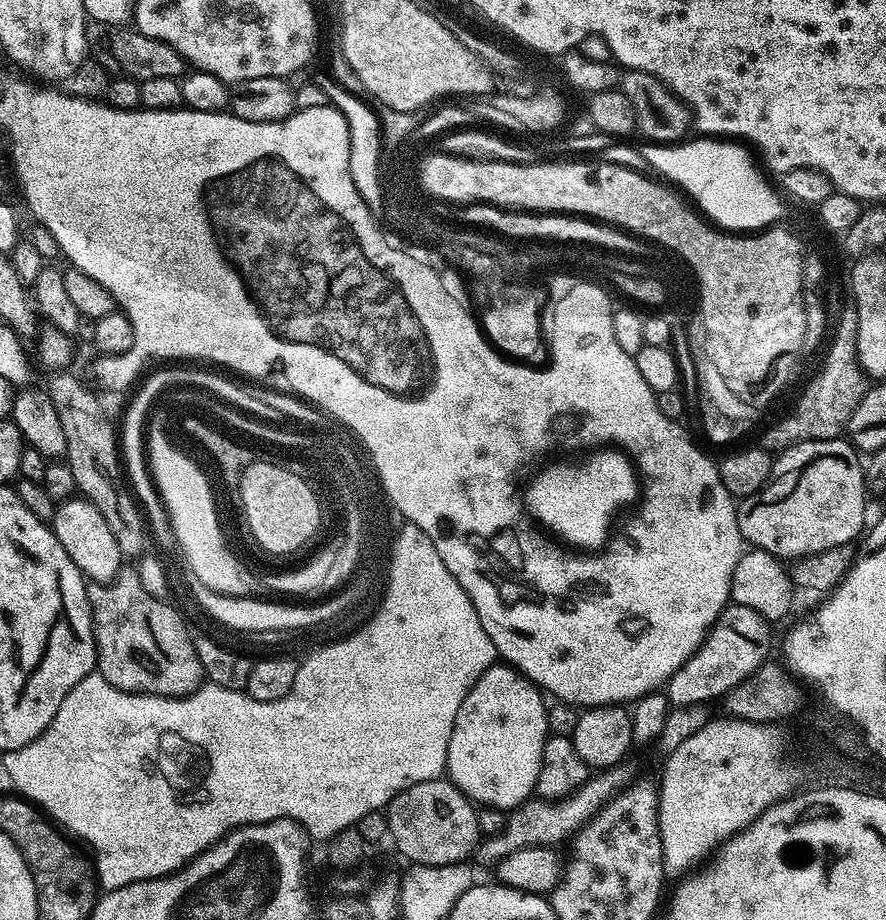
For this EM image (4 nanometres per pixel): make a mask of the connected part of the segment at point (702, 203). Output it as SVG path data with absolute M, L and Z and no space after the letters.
M724 138L700 139L704 140L689 139L687 142L672 142L667 146L648 142L640 156L653 168L653 173L661 172L656 174L677 189L685 188L692 195L691 203L721 229L736 234L752 234L767 229L784 216L784 208L780 205L781 193L776 193L768 185L767 178L760 173L761 165L752 161L751 154L747 152L749 149L743 143L729 142Z

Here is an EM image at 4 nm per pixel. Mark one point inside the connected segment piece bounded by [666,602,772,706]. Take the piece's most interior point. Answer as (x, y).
(737, 645)

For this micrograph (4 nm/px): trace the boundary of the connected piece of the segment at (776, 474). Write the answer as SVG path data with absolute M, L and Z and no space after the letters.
M844 438L806 440L781 451L772 461L771 479L759 492L739 501L736 521L745 541L753 549L791 562L814 556L834 546L853 543L857 539L855 536L865 531L866 468L862 460L860 464L860 459L861 453Z

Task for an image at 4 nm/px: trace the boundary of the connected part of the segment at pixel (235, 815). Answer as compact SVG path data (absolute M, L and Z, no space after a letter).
M414 528L405 532L404 542L399 541L396 543L396 572L392 572L392 584L385 608L380 612L380 615L377 617L371 616L364 624L357 627L352 634L353 636L348 636L345 640L336 640L333 644L328 644L325 648L320 648L317 652L310 653L304 661L301 659L296 669L296 677L294 678L294 686L292 689L289 690L281 700L272 700L269 704L258 703L255 698L248 695L247 691L235 692L234 690L222 689L215 686L201 686L190 696L150 696L147 694L122 694L120 689L113 688L112 684L106 682L103 678L89 678L83 680L79 688L70 690L70 694L66 694L64 704L58 706L56 718L50 722L50 726L43 734L38 738L34 738L30 744L7 753L8 776L16 783L17 789L15 788L15 791L22 794L23 799L29 802L38 802L39 807L46 810L47 815L54 818L57 825L63 826L69 833L80 832L82 839L89 840L89 842L96 847L96 856L94 855L96 879L97 881L102 882L103 887L108 890L132 884L135 880L150 880L154 876L167 874L169 872L177 872L177 870L184 867L192 857L197 856L201 850L215 844L216 841L223 838L224 833L232 831L234 826L239 826L241 824L260 824L262 821L277 820L278 818L286 818L289 816L292 820L300 821L306 828L315 833L315 835L317 832L318 835L324 836L324 838L331 838L340 831L353 827L366 814L387 809L389 802L402 790L406 790L418 782L439 780L445 775L448 767L448 763L446 762L446 750L450 746L450 734L454 730L454 718L458 718L458 706L462 706L462 702L466 702L466 694L470 694L474 682L478 682L478 678L482 678L484 671L492 667L498 660L498 653L494 646L494 642L490 638L490 634L486 634L486 630L482 626L482 622L478 618L478 614L474 610L474 606L466 594L466 590L462 590L462 586L454 578L454 574L450 574L450 570L446 570L446 562L442 562L438 550L432 544L431 537L425 536L424 532L415 532Z

